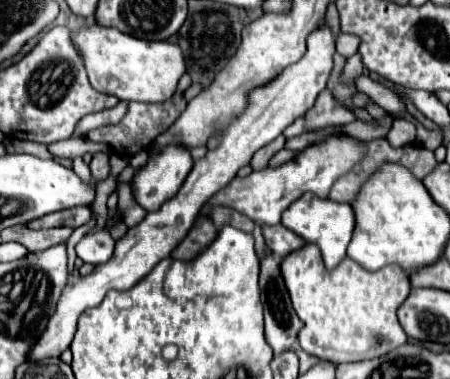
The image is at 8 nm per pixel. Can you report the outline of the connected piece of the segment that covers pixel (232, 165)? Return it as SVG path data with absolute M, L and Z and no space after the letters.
M323 22L321 28L309 36L307 52L297 64L291 64L273 82L249 94L249 106L245 108L245 112L227 126L219 148L207 152L205 158L195 162L193 170L189 172L177 196L165 202L161 210L149 212L141 224L129 228L129 232L115 244L115 254L109 262L95 266L95 270L87 276L73 276L73 274L69 276L67 286L63 288L63 294L59 298L59 306L51 316L51 322L47 322L47 330L43 330L39 342L35 342L31 354L27 354L27 360L37 362L45 358L60 357L61 352L67 350L73 340L77 318L87 308L99 306L109 290L129 290L131 286L135 286L135 282L145 278L157 262L167 258L191 230L201 206L221 188L225 188L235 178L237 170L251 162L253 154L259 148L273 142L291 122L295 122L295 118L301 118L315 104L315 98L327 86L327 78L333 68L333 54L335 54L335 36Z

